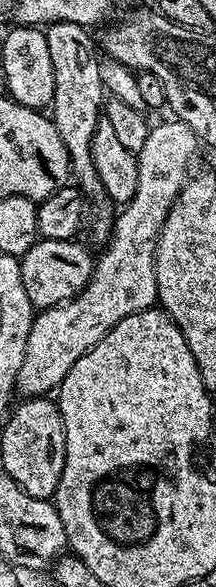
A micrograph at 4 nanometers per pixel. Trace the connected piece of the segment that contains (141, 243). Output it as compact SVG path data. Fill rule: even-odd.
M169 121L159 126L151 125L144 148L136 152L136 196L119 209L122 210L119 214L117 211L112 222L112 233L104 246L106 251L97 255L90 283L67 302L35 313L34 323L28 332L24 360L16 379L19 395L46 396L57 391L72 364L76 364L76 360L92 349L113 326L136 312L151 309L157 303L154 252L158 234L191 173L190 161L197 156L200 147L200 139L194 135L192 128L188 128L188 124Z

